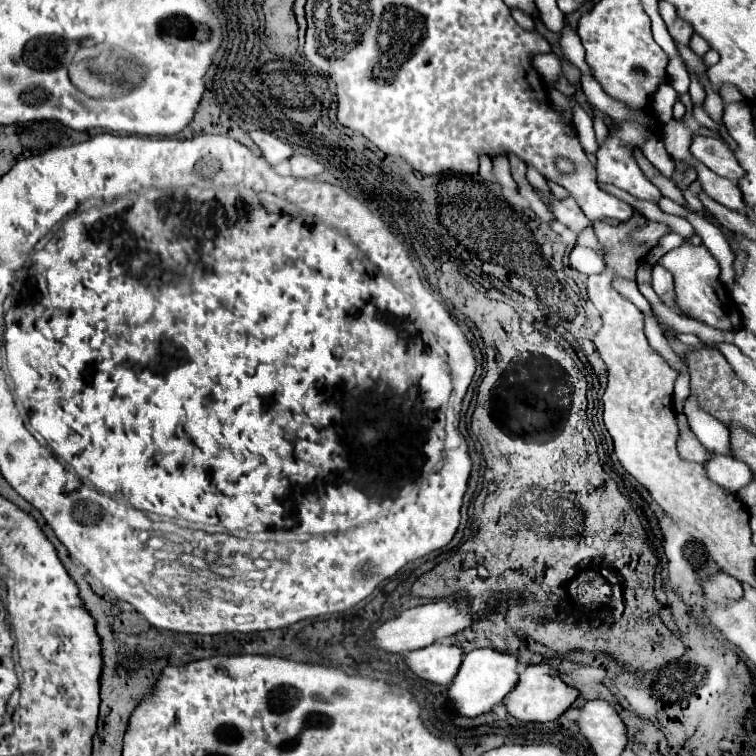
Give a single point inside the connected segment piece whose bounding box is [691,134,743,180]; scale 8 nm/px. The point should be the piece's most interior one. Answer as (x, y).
(713, 152)

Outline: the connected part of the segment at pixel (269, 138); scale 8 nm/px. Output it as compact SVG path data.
M255 130L255 132L249 132L249 136L251 136L251 140L259 146L261 156L263 156L271 166L279 164L281 158L287 160L289 156L293 156L291 146L287 146L285 142L281 142L277 136L273 136L273 134L269 134L269 132Z

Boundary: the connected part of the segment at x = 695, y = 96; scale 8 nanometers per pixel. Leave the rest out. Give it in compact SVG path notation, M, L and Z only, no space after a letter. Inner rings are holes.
M690 74L691 83L689 86L688 93L691 97L691 101L694 105L702 105L704 98L705 98L705 92L703 90L702 85L700 84L698 77L693 74Z

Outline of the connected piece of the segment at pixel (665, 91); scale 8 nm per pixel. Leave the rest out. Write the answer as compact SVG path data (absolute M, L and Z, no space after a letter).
M669 80L661 82L661 88L657 88L657 94L655 94L655 98L653 98L653 114L655 114L663 124L667 124L667 122L673 118L671 110L673 110L675 100L677 100L677 92L675 92L675 88L671 86L671 82L669 82Z

